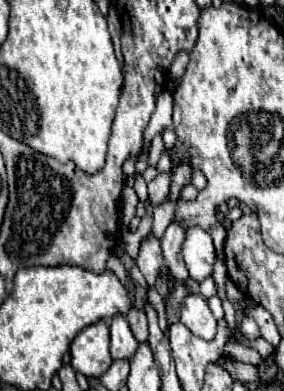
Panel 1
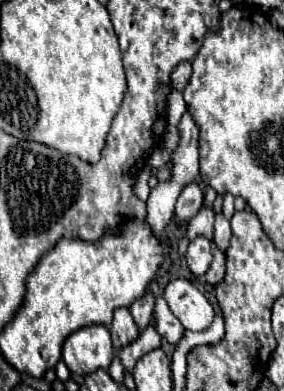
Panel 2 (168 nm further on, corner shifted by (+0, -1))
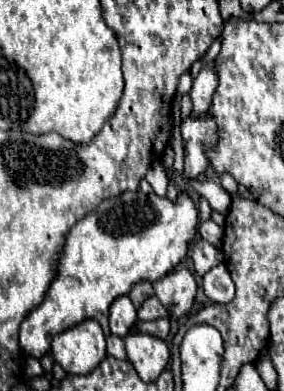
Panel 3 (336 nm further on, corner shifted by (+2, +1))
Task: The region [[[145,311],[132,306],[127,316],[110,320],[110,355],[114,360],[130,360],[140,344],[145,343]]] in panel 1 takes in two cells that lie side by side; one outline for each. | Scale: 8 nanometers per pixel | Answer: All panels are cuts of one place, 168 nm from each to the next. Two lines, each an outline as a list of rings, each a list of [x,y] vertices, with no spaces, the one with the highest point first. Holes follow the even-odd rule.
[[[132,306],[132,309],[126,316],[126,321],[128,321],[133,336],[139,344],[145,343],[145,337],[147,337],[147,333],[145,333],[145,319],[147,319],[145,311],[134,306]]]
[[[115,315],[110,324],[110,355],[114,360],[130,360],[139,347],[126,316]]]

